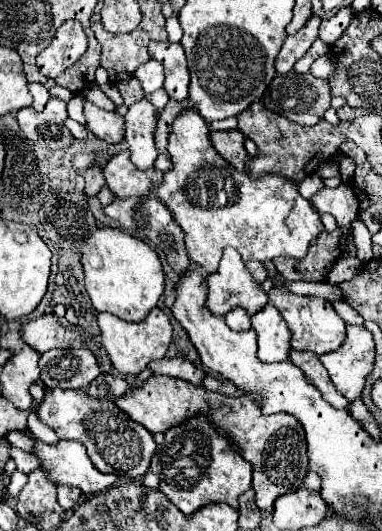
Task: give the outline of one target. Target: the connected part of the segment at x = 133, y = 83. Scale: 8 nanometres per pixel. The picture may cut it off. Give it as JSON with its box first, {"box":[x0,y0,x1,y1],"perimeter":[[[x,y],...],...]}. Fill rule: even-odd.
{"box":[114,76,144,106],"perimeter":[[[134,76],[130,80],[116,82],[114,86],[118,88],[118,92],[120,92],[120,96],[122,96],[122,100],[124,100],[126,106],[130,106],[132,102],[138,102],[138,100],[144,98],[144,90],[140,88],[140,82]]]}

